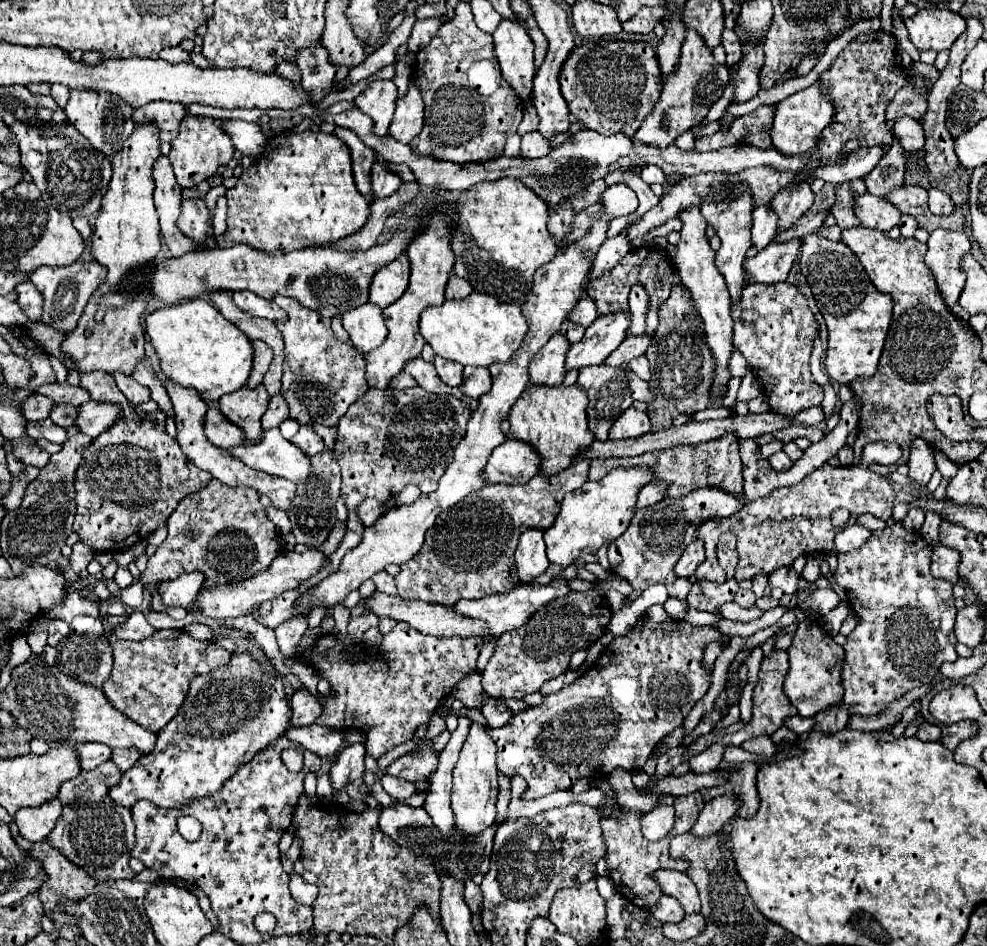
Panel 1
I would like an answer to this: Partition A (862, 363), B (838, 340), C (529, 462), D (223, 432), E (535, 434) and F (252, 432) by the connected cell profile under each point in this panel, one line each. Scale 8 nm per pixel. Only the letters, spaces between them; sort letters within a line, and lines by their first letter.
A B
C
D
E
F

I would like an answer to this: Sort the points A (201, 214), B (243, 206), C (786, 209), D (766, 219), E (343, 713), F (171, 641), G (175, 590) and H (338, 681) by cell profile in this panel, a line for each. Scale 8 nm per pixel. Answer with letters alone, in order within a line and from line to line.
A
B
C
D
E H
F
G

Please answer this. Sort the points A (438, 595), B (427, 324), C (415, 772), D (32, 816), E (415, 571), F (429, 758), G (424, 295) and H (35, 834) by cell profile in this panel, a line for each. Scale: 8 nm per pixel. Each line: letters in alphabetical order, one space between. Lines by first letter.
A E
B
C F
D H
G

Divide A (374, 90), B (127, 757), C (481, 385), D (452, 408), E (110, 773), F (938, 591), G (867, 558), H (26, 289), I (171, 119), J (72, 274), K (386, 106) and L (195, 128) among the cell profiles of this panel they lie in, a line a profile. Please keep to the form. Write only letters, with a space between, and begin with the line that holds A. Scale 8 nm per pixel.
A K
B
C
D
E
F G
H
I
J
L

